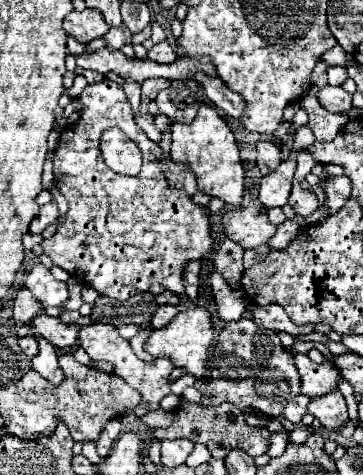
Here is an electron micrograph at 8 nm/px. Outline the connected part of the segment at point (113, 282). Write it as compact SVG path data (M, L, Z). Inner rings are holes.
M104 79L104 81L100 81L100 83L94 83L94 85L86 85L86 89L84 89L82 95L80 95L80 103L82 103L80 119L78 119L76 123L68 125L66 129L62 129L60 139L58 139L58 147L56 147L56 153L54 153L54 181L56 181L58 189L62 191L62 195L68 199L68 213L64 223L57 229L56 235L42 241L44 253L52 259L54 265L58 265L58 267L62 267L64 271L68 271L78 283L90 285L90 287L94 287L100 295L106 295L106 297L112 297L112 299L118 299L118 301L120 301L120 299L128 299L128 297L132 297L132 295L136 295L136 293L144 293L144 291L148 291L148 293L152 293L152 295L160 295L162 291L170 291L170 293L182 295L182 293L184 293L184 285L182 285L184 265L186 265L190 259L206 257L206 255L210 253L210 249L212 249L212 243L214 243L212 237L210 237L208 211L202 209L200 205L196 205L184 191L176 191L176 189L168 187L168 181L164 179L164 173L162 173L162 149L160 149L154 141L150 141L150 139L146 137L146 133L136 125L132 107L130 107L130 103L128 103L128 99L126 99L126 93L122 91L120 85L116 85L116 83L108 81L108 79ZM110 127L122 129L122 131L140 147L144 163L142 163L142 171L140 171L136 177L118 175L118 173L114 173L114 171L110 171L110 169L106 167L102 155L100 155L100 147L98 147L98 145L100 145L100 135L102 135L102 131L104 131L104 129L110 129Z

